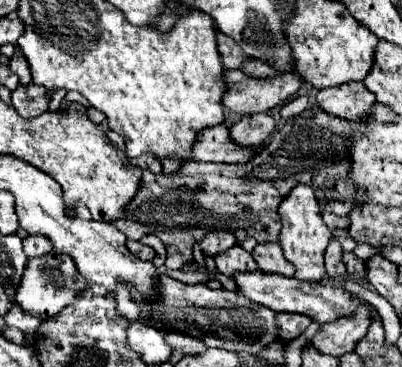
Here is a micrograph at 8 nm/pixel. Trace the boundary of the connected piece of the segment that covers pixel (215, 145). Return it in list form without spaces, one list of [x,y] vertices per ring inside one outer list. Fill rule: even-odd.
[[[217,124],[217,126],[205,128],[203,132],[199,132],[199,136],[191,148],[191,158],[197,162],[237,164],[237,162],[247,162],[253,156],[253,152],[257,152],[257,150],[259,148],[247,150],[247,148],[239,148],[239,146],[231,144],[229,128],[225,124]]]

